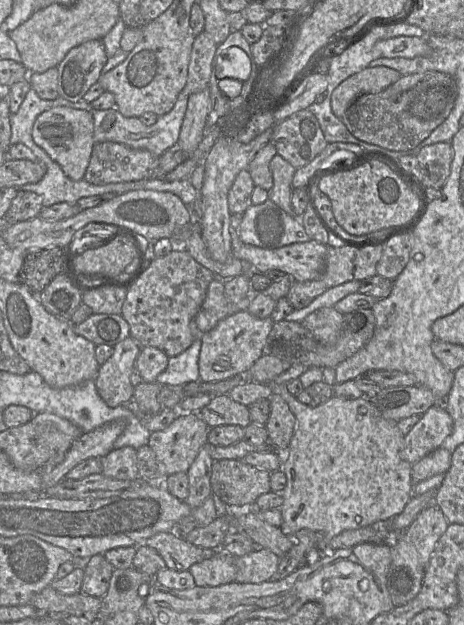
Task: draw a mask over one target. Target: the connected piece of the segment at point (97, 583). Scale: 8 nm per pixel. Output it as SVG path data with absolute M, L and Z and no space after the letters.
M103 554L93 555L79 565L83 567L84 571L81 592L89 596L102 598L108 591L114 567Z

